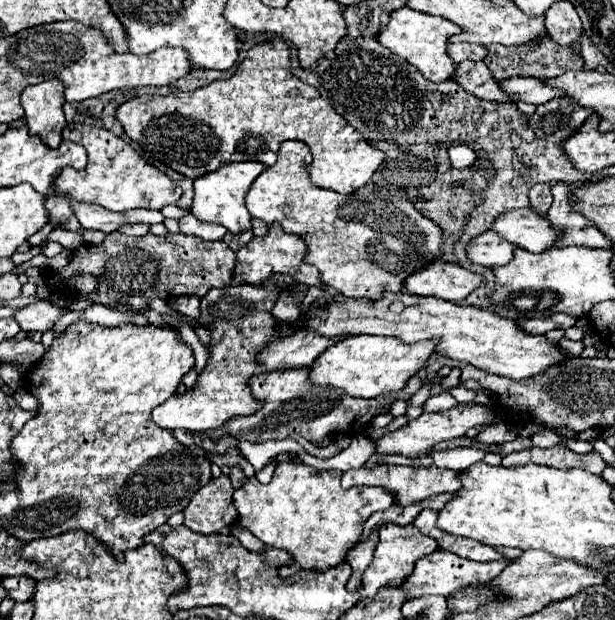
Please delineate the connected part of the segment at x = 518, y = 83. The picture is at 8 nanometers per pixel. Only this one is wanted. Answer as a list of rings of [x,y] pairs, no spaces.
[[[513,77],[507,81],[499,81],[499,85],[503,85],[503,91],[511,99],[535,103],[535,105],[541,105],[553,97],[563,97],[563,93],[559,89],[547,87],[547,85],[543,85],[541,79],[535,79],[535,77],[527,77],[527,79],[525,77]]]

